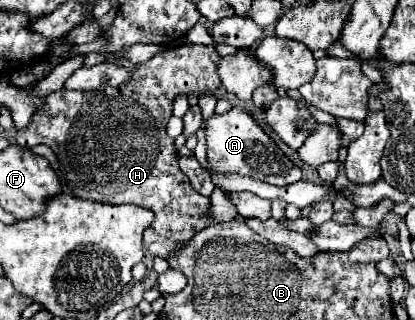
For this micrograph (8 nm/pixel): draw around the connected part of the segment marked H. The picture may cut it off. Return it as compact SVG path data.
M185 43L137 65L131 83L123 87L49 93L31 123L17 131L17 143L23 149L39 143L51 147L59 161L61 181L73 195L111 205L135 203L153 211L155 221L145 231L145 247L151 255L167 257L179 243L215 223L209 215L211 199L199 195L179 169L175 143L165 133L165 125L175 95L217 91L219 61L213 47Z

